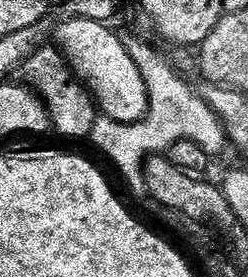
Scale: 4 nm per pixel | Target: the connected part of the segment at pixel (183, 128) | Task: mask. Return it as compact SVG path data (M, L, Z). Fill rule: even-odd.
M133 35L122 36L129 57L133 57L141 77L145 77L145 89L149 93L147 116L136 123L118 123L106 117L96 118L89 136L90 142L99 146L99 151L123 174L127 187L143 199L149 195L149 184L145 174L145 164L152 157L162 156L171 146L179 142L195 142L210 157L217 157L223 150L228 150L229 140L222 123L213 113L213 109L203 99L198 90L194 91L181 76L175 72L170 61L165 59L155 48L150 47Z

